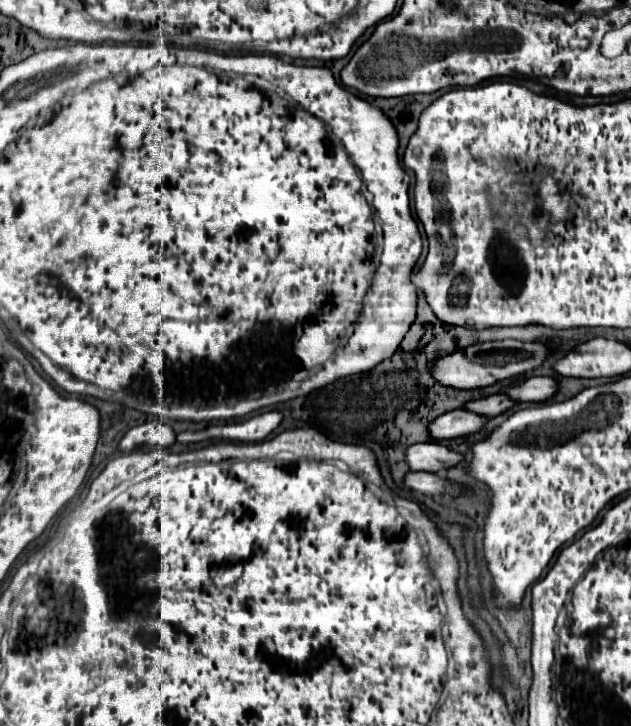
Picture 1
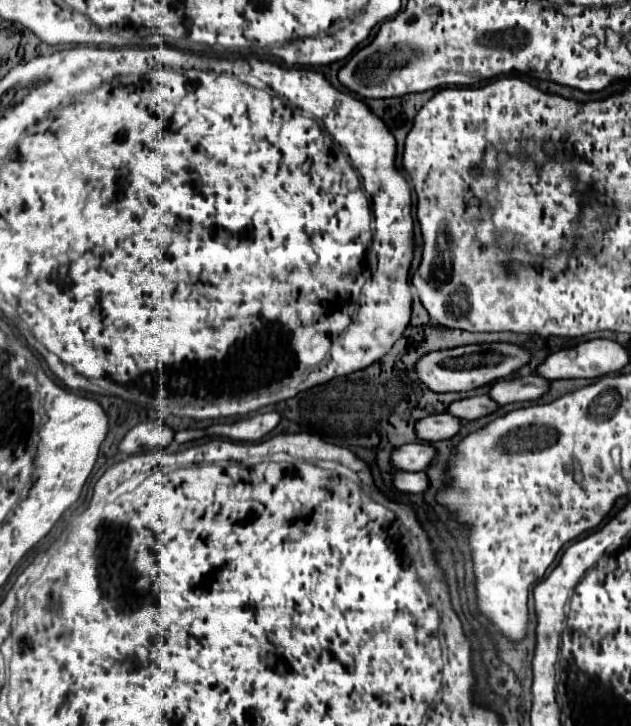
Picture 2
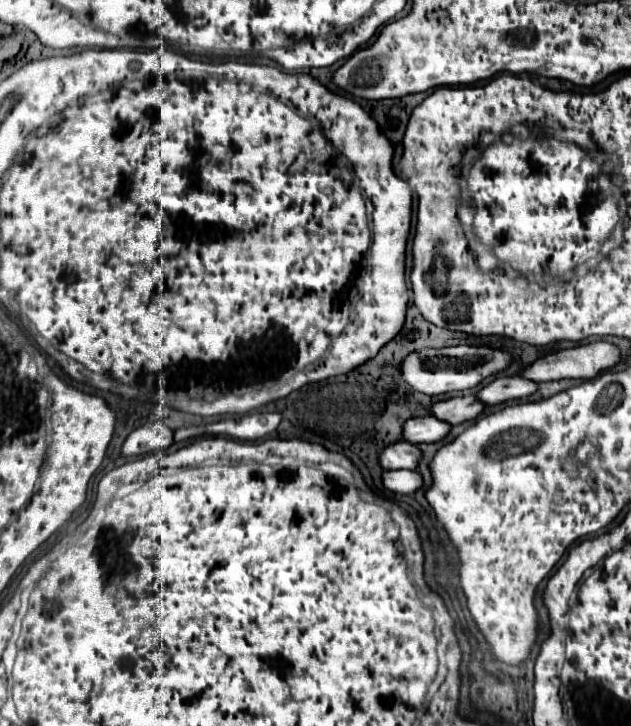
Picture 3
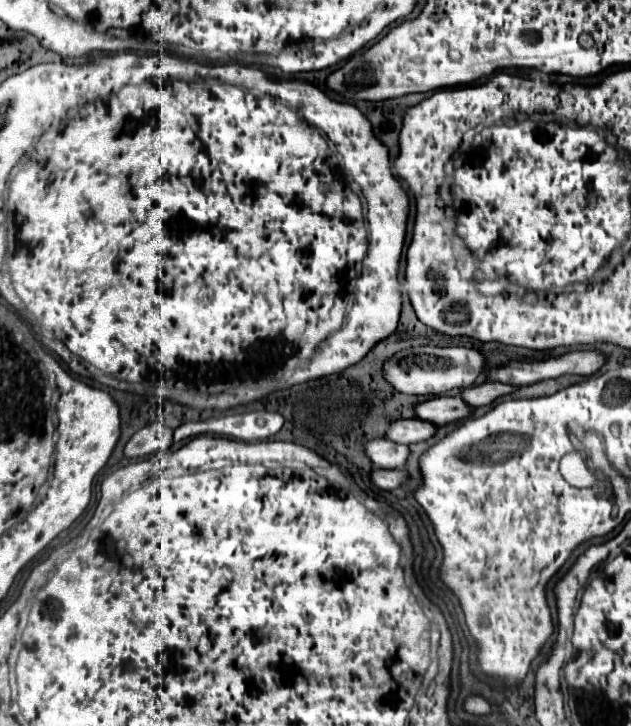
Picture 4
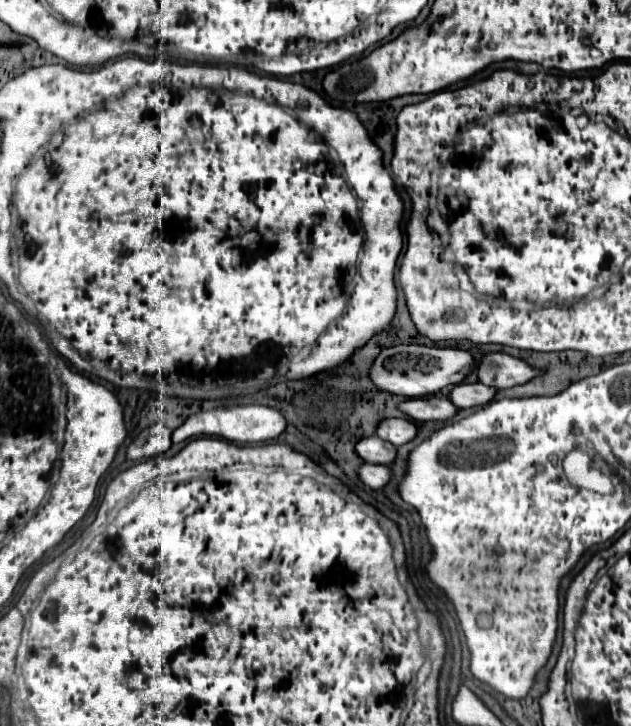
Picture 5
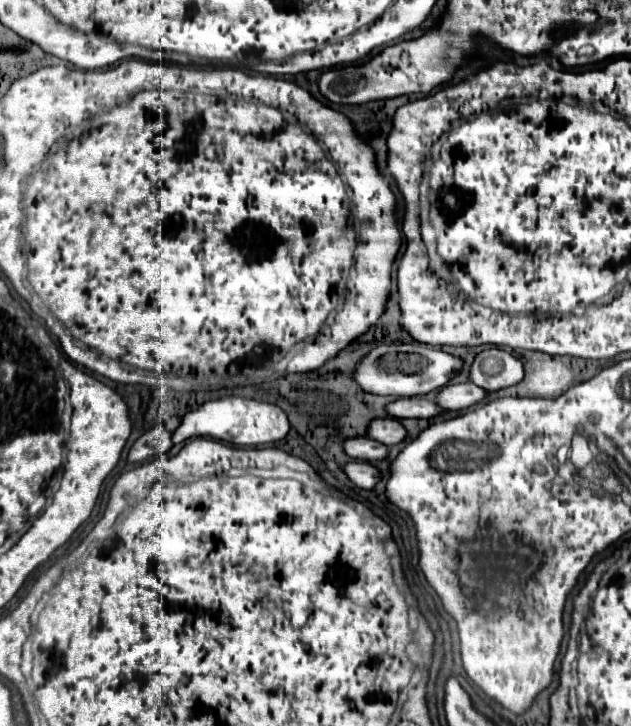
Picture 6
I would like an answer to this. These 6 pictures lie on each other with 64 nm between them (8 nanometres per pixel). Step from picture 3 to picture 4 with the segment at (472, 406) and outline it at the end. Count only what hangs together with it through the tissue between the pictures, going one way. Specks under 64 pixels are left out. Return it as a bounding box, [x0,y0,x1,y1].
[414,396,472,424]

